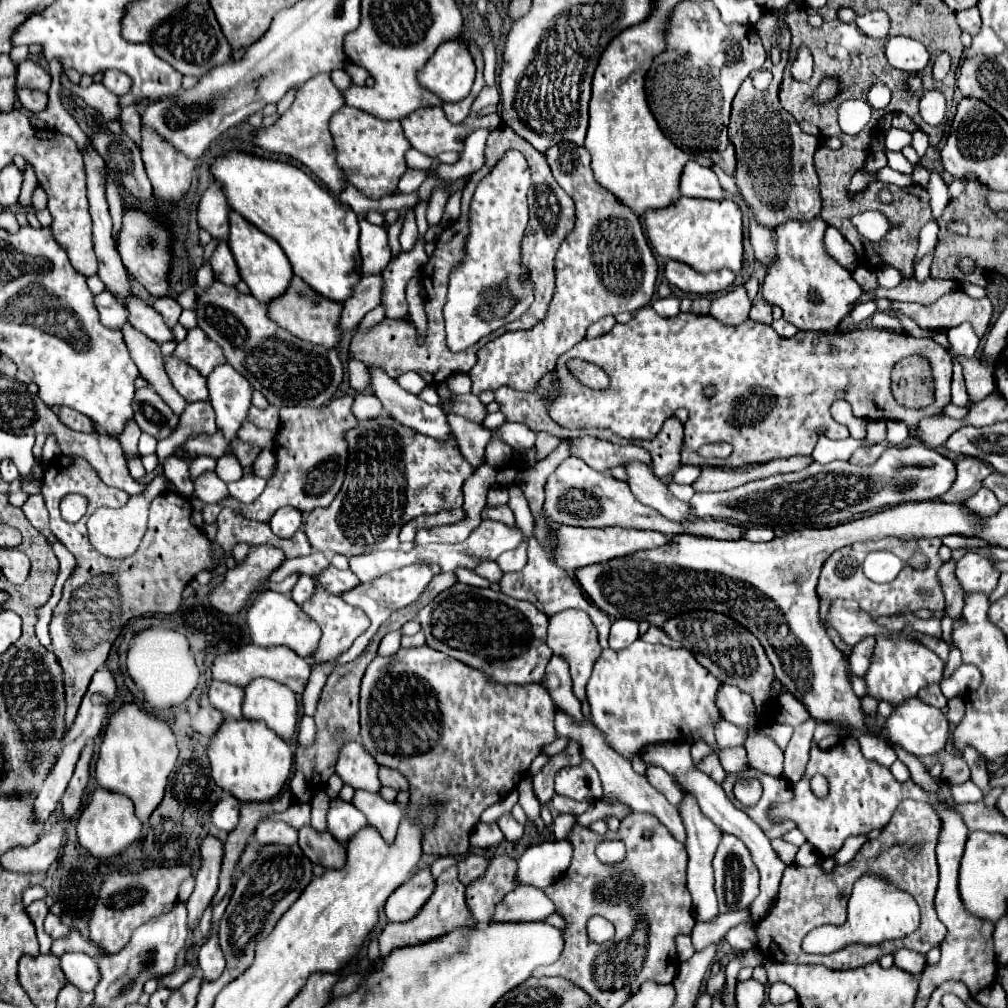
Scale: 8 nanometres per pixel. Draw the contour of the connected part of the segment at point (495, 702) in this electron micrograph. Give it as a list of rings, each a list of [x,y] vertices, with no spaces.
[[[428,645],[400,647],[390,657],[376,657],[368,665],[368,669],[364,673],[364,679],[362,679],[362,689],[360,689],[360,725],[362,725],[360,735],[362,735],[362,745],[374,755],[376,763],[392,767],[408,779],[412,807],[422,805],[422,803],[430,803],[430,801],[444,803],[444,811],[440,813],[436,825],[430,831],[426,831],[426,835],[424,835],[424,847],[422,849],[424,849],[426,855],[434,855],[434,857],[446,857],[446,855],[462,857],[462,855],[470,853],[470,833],[478,825],[482,811],[488,809],[490,805],[502,801],[512,789],[516,789],[518,783],[524,779],[524,773],[528,773],[528,767],[530,767],[532,759],[540,755],[542,747],[552,743],[554,739],[558,739],[558,733],[556,733],[556,727],[554,727],[554,715],[556,715],[556,705],[554,705],[554,701],[550,699],[548,691],[542,685],[536,685],[536,683],[530,683],[530,685],[514,685],[514,683],[512,685],[502,685],[502,683],[496,683],[486,673],[482,673],[474,667],[468,667],[462,661],[458,661],[454,657],[448,657],[440,651],[434,651]]]

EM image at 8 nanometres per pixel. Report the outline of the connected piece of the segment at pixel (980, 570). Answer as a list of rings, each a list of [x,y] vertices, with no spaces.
[[[966,553],[956,565],[956,577],[964,593],[992,593],[998,585],[1000,573],[986,557],[978,553]]]

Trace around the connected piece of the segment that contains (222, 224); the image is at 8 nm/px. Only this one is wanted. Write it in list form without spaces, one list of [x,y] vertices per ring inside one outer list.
[[[218,183],[210,185],[198,205],[198,213],[196,213],[198,227],[208,231],[212,239],[216,239],[218,243],[226,241],[228,239],[228,211],[230,207],[226,203],[226,197],[222,197]]]

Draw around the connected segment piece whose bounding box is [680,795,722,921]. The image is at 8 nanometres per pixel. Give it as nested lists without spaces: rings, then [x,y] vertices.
[[[686,795],[686,803],[682,803],[680,815],[686,823],[686,833],[688,833],[688,839],[686,839],[686,851],[690,857],[688,859],[688,889],[694,899],[694,917],[696,917],[696,921],[710,921],[712,917],[718,915],[718,903],[716,903],[716,895],[714,895],[712,857],[718,847],[718,839],[720,839],[722,831],[718,827],[714,827],[714,823],[702,815],[702,811],[692,795]]]

